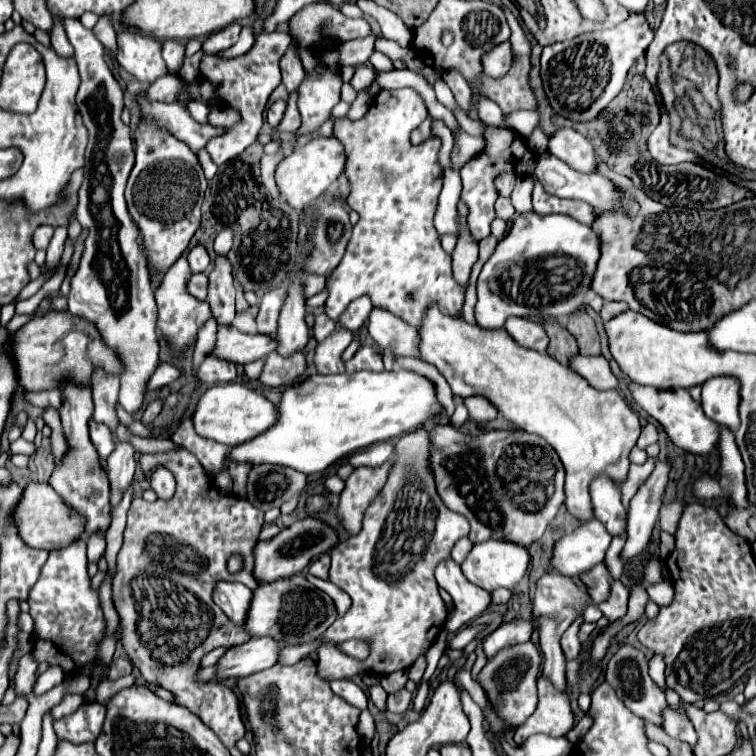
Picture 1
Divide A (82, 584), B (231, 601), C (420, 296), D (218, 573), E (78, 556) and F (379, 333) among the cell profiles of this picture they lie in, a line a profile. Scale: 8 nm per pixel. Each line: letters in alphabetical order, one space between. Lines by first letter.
A E
B
C
D
F

